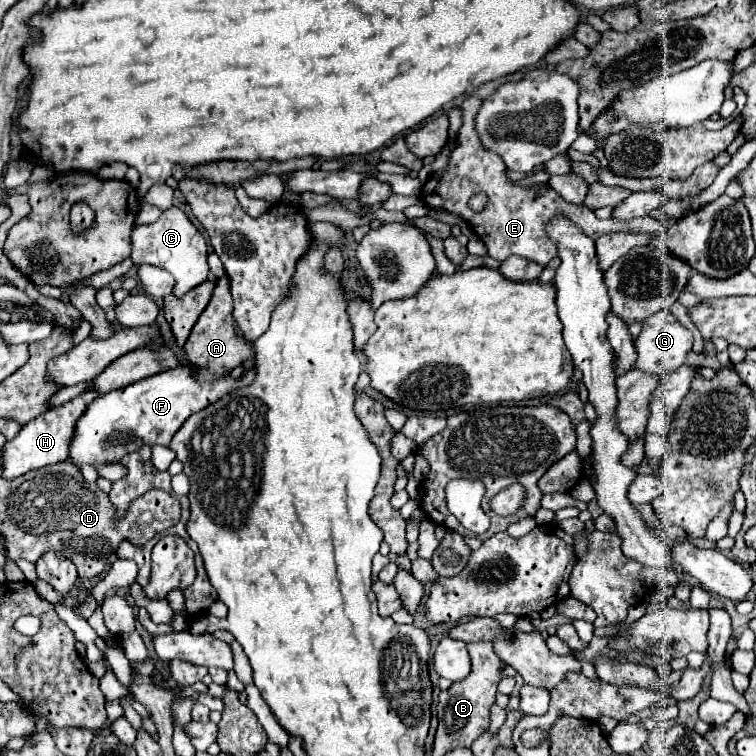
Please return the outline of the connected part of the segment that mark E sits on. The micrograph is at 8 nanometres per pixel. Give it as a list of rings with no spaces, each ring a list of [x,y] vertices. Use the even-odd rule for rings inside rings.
[[[468,96],[462,102],[462,112],[464,112],[464,124],[458,132],[458,148],[452,152],[450,164],[444,172],[432,174],[428,182],[422,188],[422,202],[430,208],[442,208],[446,212],[452,212],[460,218],[464,218],[470,228],[484,240],[488,246],[488,254],[496,258],[498,262],[504,262],[510,256],[522,256],[530,262],[536,262],[540,266],[548,266],[548,262],[556,256],[556,244],[546,236],[546,222],[554,216],[554,212],[566,212],[570,220],[574,220],[578,226],[582,226],[584,234],[590,236],[592,240],[598,240],[604,234],[614,234],[614,232],[634,232],[634,234],[652,234],[652,248],[660,248],[660,240],[666,234],[666,228],[662,222],[654,218],[636,218],[630,222],[618,222],[618,220],[600,220],[594,216],[594,212],[586,206],[574,206],[562,200],[558,192],[552,188],[542,188],[540,194],[534,192],[530,186],[514,186],[506,176],[504,176],[504,160],[492,152],[486,150],[480,142],[478,132],[474,132],[474,116],[478,114],[478,108],[482,108],[482,98],[478,96]],[[484,192],[488,202],[482,212],[474,212],[468,202],[474,194]]]

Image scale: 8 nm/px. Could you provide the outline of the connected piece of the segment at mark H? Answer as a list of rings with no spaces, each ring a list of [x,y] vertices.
[[[86,392],[70,402],[66,402],[60,408],[50,408],[46,410],[42,416],[30,420],[26,426],[22,426],[22,430],[18,432],[18,436],[14,436],[12,440],[8,440],[2,448],[2,478],[6,480],[14,480],[30,470],[48,466],[48,464],[56,464],[56,462],[64,462],[68,460],[68,444],[76,426],[76,420],[82,416],[82,412],[86,410],[86,406],[96,398],[94,392]]]

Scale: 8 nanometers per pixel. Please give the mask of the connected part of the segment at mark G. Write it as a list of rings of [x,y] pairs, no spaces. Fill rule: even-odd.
[[[660,310],[654,316],[644,320],[642,332],[636,338],[634,348],[636,348],[636,354],[638,354],[634,368],[638,368],[646,374],[664,378],[670,372],[674,372],[674,368],[680,368],[686,362],[686,352],[690,352],[690,348],[692,348],[692,334],[684,326],[680,326],[680,322],[670,312]]]

